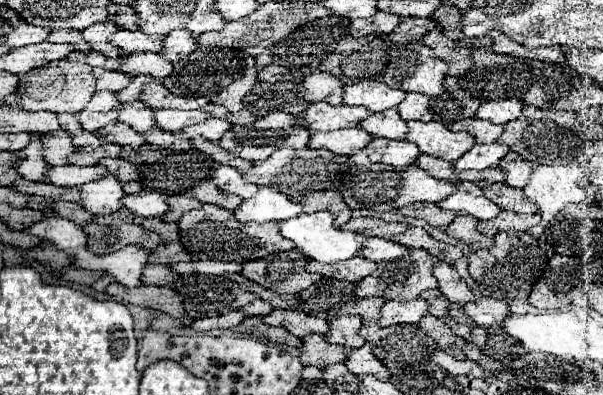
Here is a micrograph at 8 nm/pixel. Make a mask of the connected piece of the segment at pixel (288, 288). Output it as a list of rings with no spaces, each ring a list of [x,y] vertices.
[[[289,250],[245,262],[241,272],[247,276],[247,280],[253,280],[277,294],[297,294],[321,280],[319,274],[305,272],[305,264],[307,262],[303,262],[303,258],[295,258],[295,252]]]

